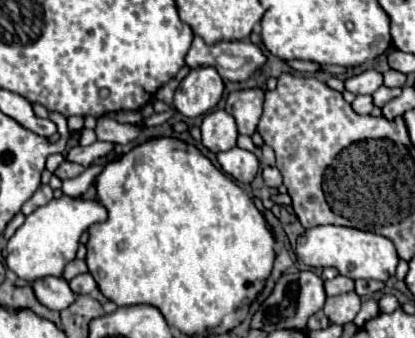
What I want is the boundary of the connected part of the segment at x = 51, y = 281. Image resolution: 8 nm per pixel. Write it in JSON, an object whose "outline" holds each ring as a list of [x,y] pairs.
{"outline":[[[47,277],[47,279],[39,279],[39,283],[29,283],[29,285],[35,291],[37,301],[49,309],[65,309],[75,299],[67,281],[61,277]]]}

